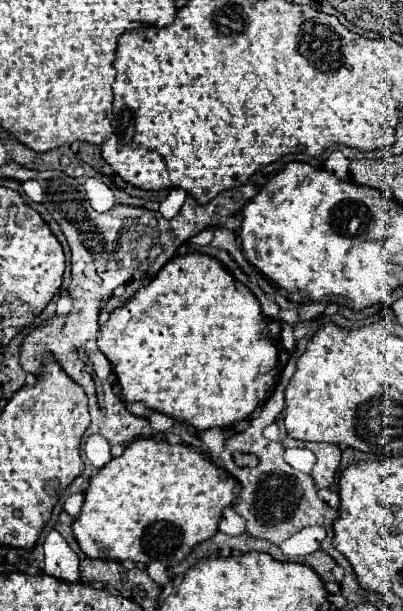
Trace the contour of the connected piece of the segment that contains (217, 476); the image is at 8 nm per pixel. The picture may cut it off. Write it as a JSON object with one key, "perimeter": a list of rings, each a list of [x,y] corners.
{"perimeter":[[[135,439],[127,449],[125,449],[125,453],[121,455],[121,457],[115,457],[115,459],[111,459],[111,463],[107,463],[103,469],[99,469],[99,473],[95,475],[95,477],[91,477],[91,481],[89,481],[89,487],[87,487],[87,491],[85,491],[85,505],[83,505],[83,511],[81,511],[81,517],[77,517],[75,519],[75,523],[73,523],[73,533],[75,533],[75,539],[77,539],[77,543],[79,543],[79,547],[81,547],[81,551],[87,555],[87,557],[91,557],[91,559],[107,559],[107,561],[125,561],[125,559],[129,559],[129,561],[135,561],[135,563],[145,563],[145,565],[149,565],[149,563],[153,563],[153,561],[159,561],[159,563],[163,563],[163,565],[167,565],[167,567],[175,567],[177,563],[181,563],[189,553],[191,553],[191,549],[197,545],[197,543],[201,543],[201,541],[207,541],[209,537],[213,537],[215,533],[217,533],[217,525],[219,525],[219,521],[221,521],[221,517],[223,517],[223,511],[225,511],[225,507],[229,507],[229,505],[233,505],[235,503],[235,493],[233,493],[233,489],[235,489],[235,485],[237,485],[237,479],[233,477],[233,475],[229,475],[225,469],[221,469],[221,467],[215,467],[207,457],[203,457],[201,453],[197,453],[195,449],[191,449],[191,447],[187,447],[187,445],[171,445],[171,443],[167,443],[167,441],[153,441],[153,439]]]}

